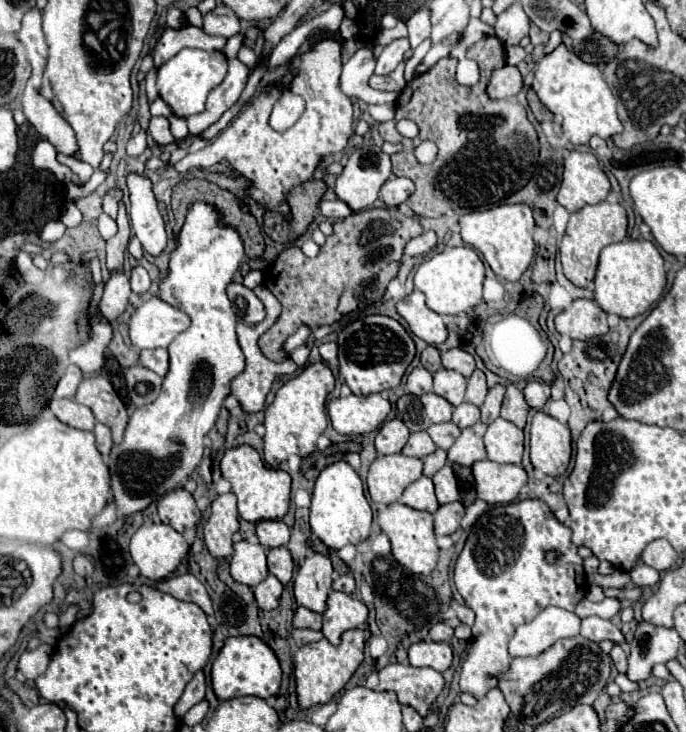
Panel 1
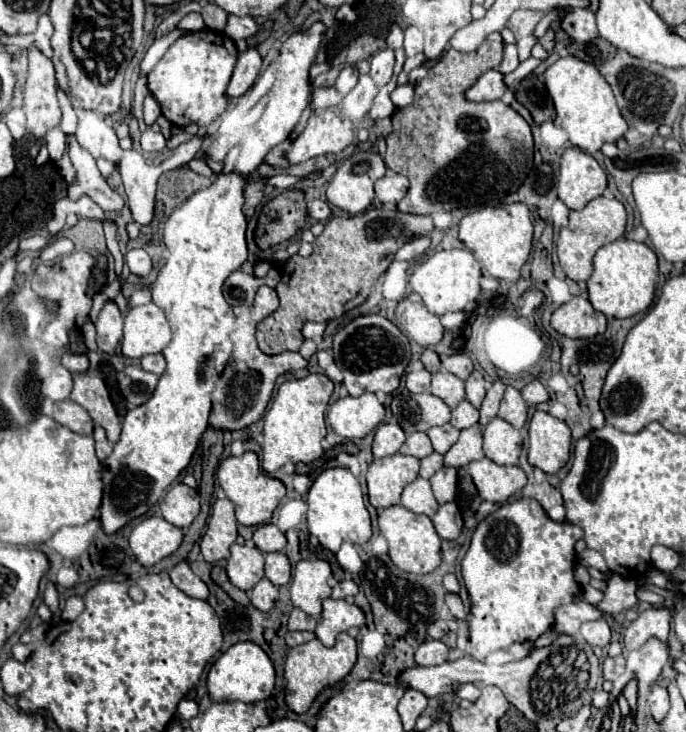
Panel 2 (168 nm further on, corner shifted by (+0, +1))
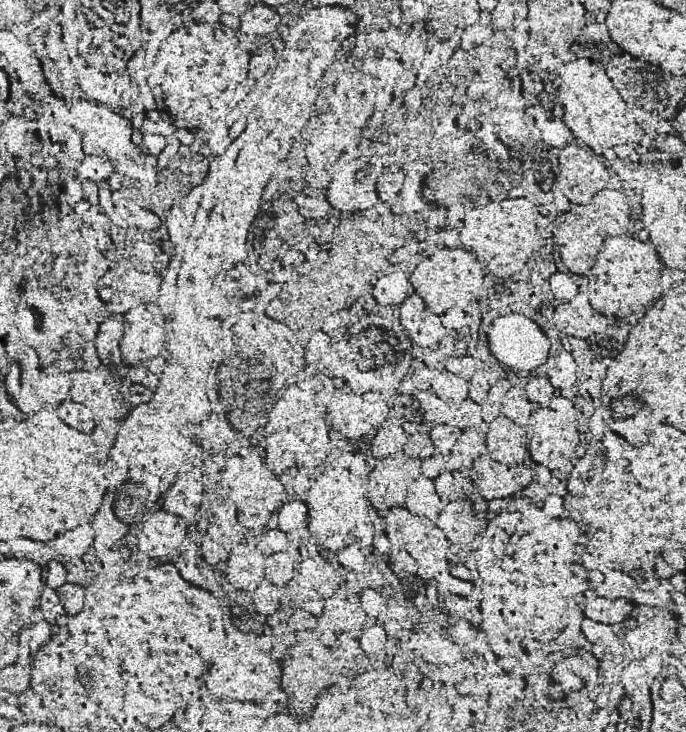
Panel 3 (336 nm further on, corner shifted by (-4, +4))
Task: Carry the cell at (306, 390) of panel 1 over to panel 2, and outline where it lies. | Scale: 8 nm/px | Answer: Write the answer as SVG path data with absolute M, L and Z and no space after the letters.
M321 373L307 375L303 379L287 381L279 387L271 409L265 413L263 427L263 461L261 467L267 473L277 471L287 461L291 463L311 463L323 455L321 441L325 437L325 409L333 393L333 383Z

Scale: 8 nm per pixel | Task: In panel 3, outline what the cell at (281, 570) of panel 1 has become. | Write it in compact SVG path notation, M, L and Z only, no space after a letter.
M277 552L277 554L267 556L265 574L275 586L289 582L293 578L293 572L295 572L295 564L287 552Z

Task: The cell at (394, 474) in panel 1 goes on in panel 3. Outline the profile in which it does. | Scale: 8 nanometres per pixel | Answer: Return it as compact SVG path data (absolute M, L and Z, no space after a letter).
M407 452L379 458L367 496L375 508L393 508L405 504L407 486L421 474L421 460Z

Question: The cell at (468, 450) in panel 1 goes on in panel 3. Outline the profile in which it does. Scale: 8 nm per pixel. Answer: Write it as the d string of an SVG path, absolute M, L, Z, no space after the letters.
M481 422L481 424L473 426L473 428L465 428L463 436L455 442L451 454L447 456L445 468L451 470L451 472L453 470L467 472L471 468L473 460L487 452L485 434L487 434L487 422Z

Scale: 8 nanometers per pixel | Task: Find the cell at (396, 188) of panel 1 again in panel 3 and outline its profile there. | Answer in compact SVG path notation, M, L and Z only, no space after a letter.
M399 164L387 166L387 168L381 172L379 180L377 180L379 198L391 204L391 202L397 198L397 194L403 190L405 182L407 182L407 176L405 176L405 172L403 172L403 168L401 168Z

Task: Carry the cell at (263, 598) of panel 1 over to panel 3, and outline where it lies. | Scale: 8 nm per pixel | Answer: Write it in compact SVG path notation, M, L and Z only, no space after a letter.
M263 580L263 584L257 590L251 592L251 598L253 598L255 608L263 616L269 616L269 614L273 614L279 608L281 592L279 592L279 586L271 584L271 580Z

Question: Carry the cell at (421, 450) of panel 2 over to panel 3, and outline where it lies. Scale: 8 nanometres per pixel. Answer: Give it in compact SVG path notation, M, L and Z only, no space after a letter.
M415 432L413 436L409 436L407 446L405 446L405 452L413 454L417 458L427 458L429 454L435 452L433 442L431 442L431 436L427 432Z

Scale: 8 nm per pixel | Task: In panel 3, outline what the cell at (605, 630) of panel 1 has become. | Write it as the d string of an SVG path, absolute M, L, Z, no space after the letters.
M583 618L581 628L583 628L585 636L589 638L589 642L599 642L599 644L603 644L603 646L609 646L609 644L611 644L613 632L611 632L611 626L609 626L609 624L601 624L601 622Z

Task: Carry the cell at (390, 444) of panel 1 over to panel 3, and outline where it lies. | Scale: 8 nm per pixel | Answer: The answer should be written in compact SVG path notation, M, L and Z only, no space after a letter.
M383 422L377 428L377 434L375 434L371 446L373 446L375 458L383 458L383 456L401 452L405 448L405 442L407 442L407 434L403 432L403 428L397 422Z

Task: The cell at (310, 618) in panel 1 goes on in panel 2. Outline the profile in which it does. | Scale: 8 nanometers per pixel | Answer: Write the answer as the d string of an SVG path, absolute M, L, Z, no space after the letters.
M293 609L289 615L289 631L315 631L317 619L309 617L307 613Z

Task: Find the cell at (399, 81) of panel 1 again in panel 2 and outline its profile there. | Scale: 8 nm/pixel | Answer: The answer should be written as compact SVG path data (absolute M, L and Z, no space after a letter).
M361 75L357 85L353 87L351 93L347 93L343 97L343 103L341 103L341 115L343 119L351 119L351 121L361 121L369 109L371 109L371 103L377 95L377 87L373 83L373 79L369 75Z

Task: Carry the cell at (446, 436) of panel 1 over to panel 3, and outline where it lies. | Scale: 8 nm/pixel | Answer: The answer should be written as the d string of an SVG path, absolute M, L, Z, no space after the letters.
M435 424L435 428L431 428L431 440L435 444L435 450L443 456L447 456L453 448L453 444L461 438L461 430L453 424Z

